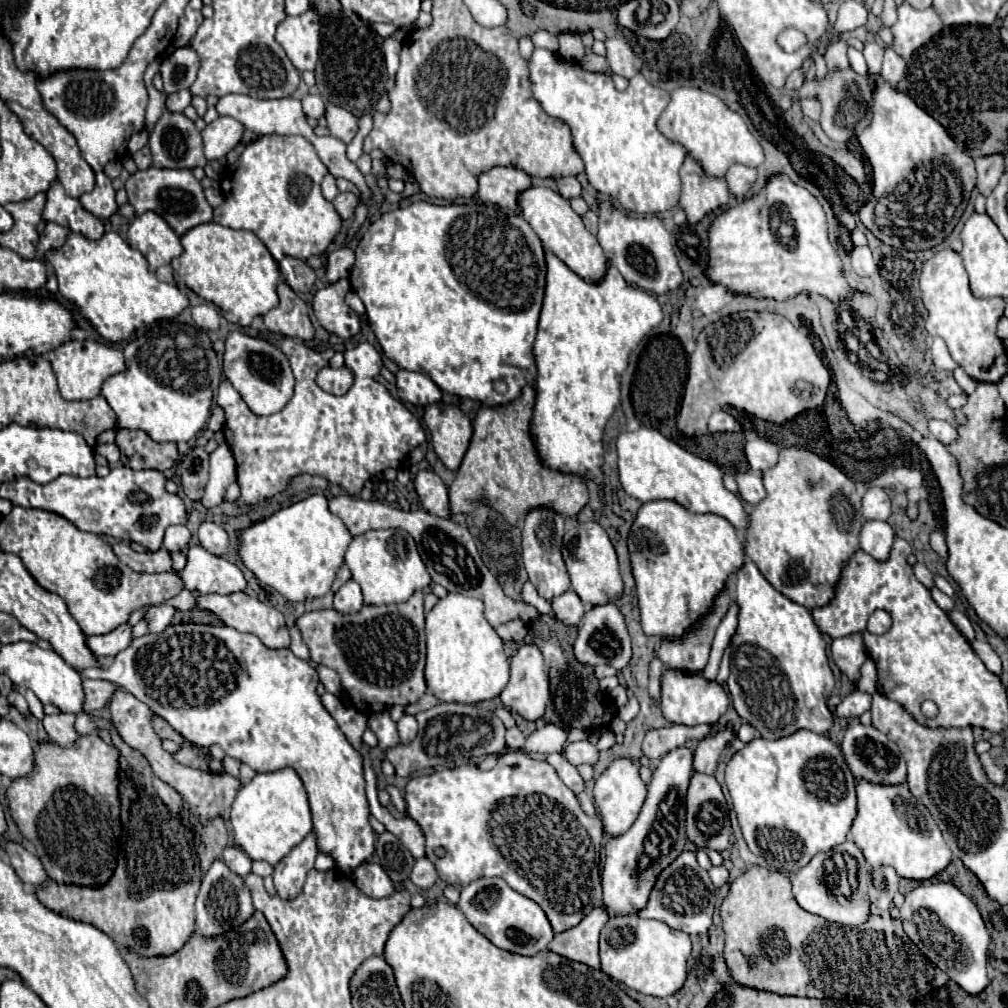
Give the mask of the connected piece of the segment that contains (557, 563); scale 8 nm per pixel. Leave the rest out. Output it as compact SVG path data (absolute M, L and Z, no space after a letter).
M540 507L540 509L532 509L526 517L524 517L524 527L522 527L522 557L524 557L524 567L526 573L530 577L530 583L538 589L538 593L550 601L562 593L566 593L570 589L570 577L562 559L562 535L564 535L564 527L566 527L566 519L558 513L554 513L552 509Z

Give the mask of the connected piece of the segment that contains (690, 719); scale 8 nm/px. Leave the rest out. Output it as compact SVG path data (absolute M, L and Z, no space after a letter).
M666 669L662 677L662 697L660 697L660 709L666 721L676 725L700 725L700 723L718 723L720 715L728 709L730 697L724 691L722 685L716 681L706 681L702 675L688 675L680 671Z

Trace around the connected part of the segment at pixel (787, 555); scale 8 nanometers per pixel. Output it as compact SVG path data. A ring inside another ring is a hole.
M798 447L782 449L778 465L768 469L762 479L766 487L766 499L762 499L750 513L750 527L746 529L746 555L758 565L768 583L790 601L810 611L828 605L834 599L834 589L842 569L858 551L858 535L864 523L854 481L826 459Z

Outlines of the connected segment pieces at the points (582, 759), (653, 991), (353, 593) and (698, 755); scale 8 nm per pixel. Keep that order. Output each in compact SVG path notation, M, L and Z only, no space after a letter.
M576 741L576 743L568 745L566 759L572 765L582 765L582 763L594 765L598 761L598 749L592 743L588 743L588 741Z
M638 915L612 917L600 933L602 971L644 995L670 997L684 987L688 971L688 955L692 941L684 931L670 929L662 921L642 919Z
M354 579L344 583L340 591L334 593L334 609L338 613L358 613L358 609L362 609L362 591Z
M724 727L714 735L702 739L694 751L694 773L714 775L718 765L718 755L722 753L722 749L730 739L732 739L732 727Z

